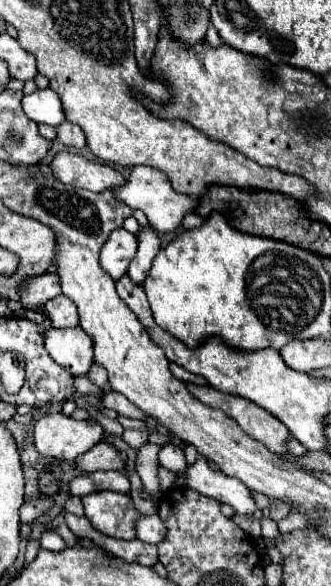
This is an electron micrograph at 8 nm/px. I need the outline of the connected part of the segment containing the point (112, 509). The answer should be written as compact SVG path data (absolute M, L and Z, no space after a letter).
M100 491L82 497L86 517L104 535L116 539L134 539L134 521L140 513L134 509L130 495L116 491Z

